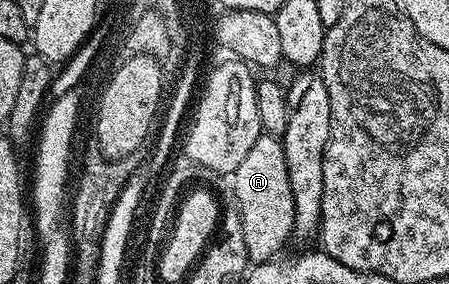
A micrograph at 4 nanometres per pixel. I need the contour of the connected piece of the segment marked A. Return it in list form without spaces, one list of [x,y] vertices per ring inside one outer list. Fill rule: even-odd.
[[[263,135],[255,139],[251,151],[247,151],[243,163],[235,167],[231,174],[233,197],[241,222],[243,223],[243,243],[247,243],[250,262],[271,261],[293,232],[293,200],[291,183],[287,179],[287,159],[283,155],[281,138]]]

